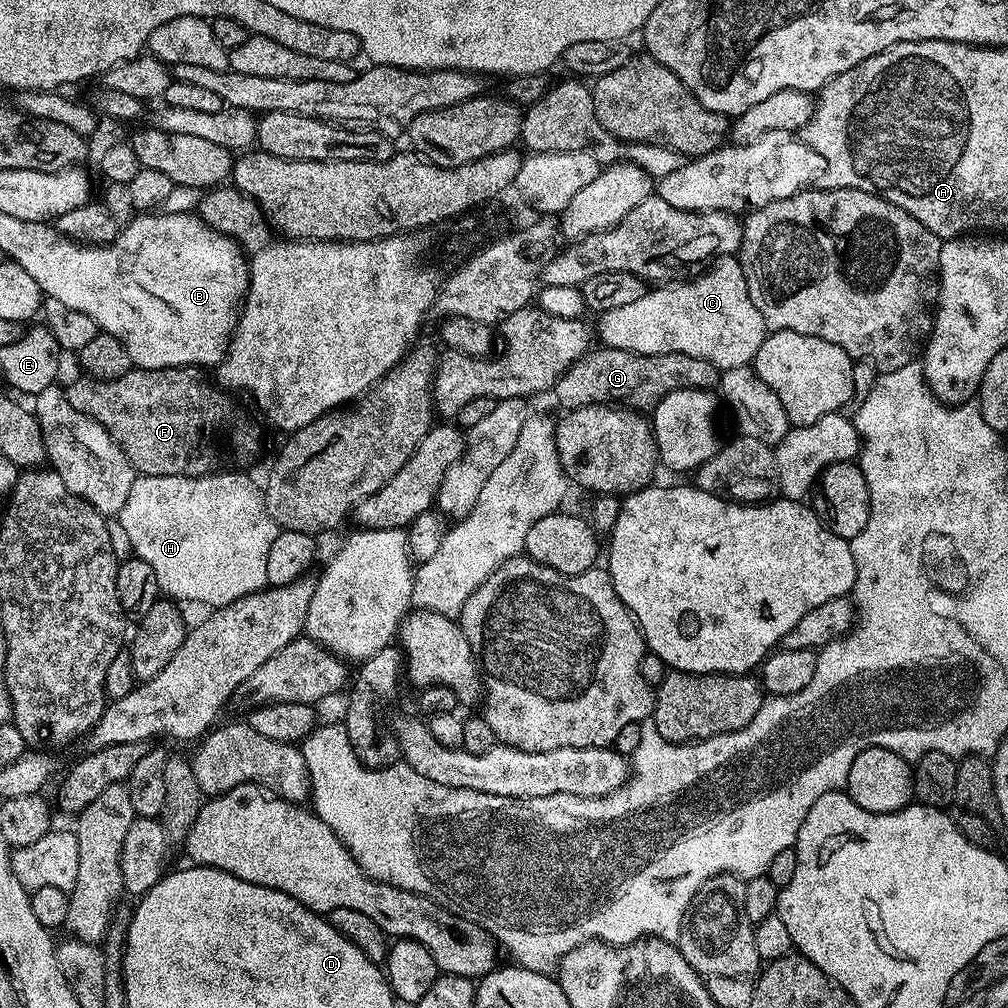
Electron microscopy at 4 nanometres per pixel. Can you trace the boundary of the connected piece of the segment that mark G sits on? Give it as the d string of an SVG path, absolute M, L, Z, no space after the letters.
M596 346L581 360L576 360L562 374L562 378L556 383L554 397L561 404L561 409L571 410L585 408L591 404L606 404L619 406L629 410L651 410L657 402L666 398L674 390L686 390L687 388L702 388L712 390L719 385L721 369L715 368L710 362L702 358L690 358L690 354L638 354L627 352L607 346Z

